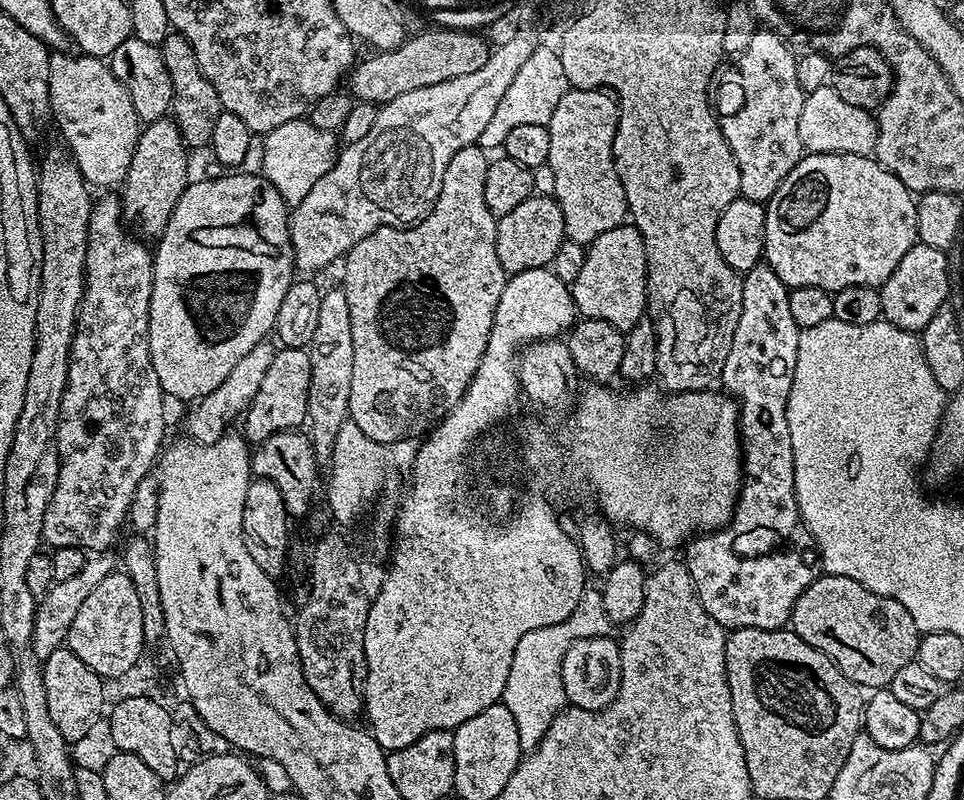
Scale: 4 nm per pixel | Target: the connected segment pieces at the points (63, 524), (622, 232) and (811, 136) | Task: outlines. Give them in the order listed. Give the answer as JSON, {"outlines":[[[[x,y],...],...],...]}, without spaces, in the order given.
{"outlines":[[[[112,194],[101,195],[104,197],[93,203],[88,223],[84,293],[76,315],[76,333],[72,339],[70,368],[60,403],[56,435],[60,469],[56,489],[42,522],[43,543],[47,547],[49,544],[52,550],[111,549],[120,527],[125,527],[128,507],[132,505],[138,486],[151,473],[148,472],[151,468],[153,471],[165,443],[166,397],[158,382],[158,374],[154,374],[148,341],[153,253],[143,239],[137,238],[126,227],[122,219],[121,197],[108,195]]],[[[625,222],[614,230],[606,230],[606,234],[598,234],[598,238],[587,245],[586,263],[570,287],[576,311],[585,320],[610,322],[610,326],[627,334],[638,321],[645,319],[648,307],[648,263],[646,246],[635,224]]],[[[831,86],[807,93],[798,118],[798,134],[803,147],[809,153],[858,154],[872,156],[876,151],[876,118],[867,108],[850,106],[843,98],[838,98]]]]}

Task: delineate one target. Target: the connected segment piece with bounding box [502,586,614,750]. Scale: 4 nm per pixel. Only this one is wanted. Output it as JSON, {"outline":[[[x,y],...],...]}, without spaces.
{"outline":[[[588,586],[585,587],[578,606],[574,606],[574,614],[570,614],[566,622],[542,626],[538,630],[522,634],[518,650],[514,650],[514,662],[510,662],[510,678],[506,678],[506,690],[502,697],[506,710],[510,710],[514,723],[518,725],[521,749],[535,750],[546,730],[550,730],[550,722],[554,722],[554,718],[566,707],[562,662],[570,646],[579,639],[591,636],[611,637],[613,632],[614,625],[607,617],[601,589]]]}

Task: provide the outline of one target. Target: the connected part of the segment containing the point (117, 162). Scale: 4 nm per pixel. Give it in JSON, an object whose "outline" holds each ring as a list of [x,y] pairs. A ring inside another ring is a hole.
{"outline":[[[56,50],[48,57],[48,100],[52,104],[52,116],[60,123],[63,143],[78,166],[84,183],[93,189],[108,190],[111,184],[119,185],[127,176],[142,122],[138,114],[134,114],[134,102],[130,102],[126,86],[114,78],[111,67],[101,57],[67,56],[66,53]]]}

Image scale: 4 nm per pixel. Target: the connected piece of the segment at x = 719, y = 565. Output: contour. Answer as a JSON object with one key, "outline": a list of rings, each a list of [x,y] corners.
{"outline":[[[766,262],[756,264],[749,272],[743,273],[738,327],[734,330],[734,342],[730,342],[730,354],[726,354],[726,366],[722,366],[719,379],[723,391],[736,401],[740,409],[738,431],[742,445],[742,487],[731,520],[722,528],[697,535],[687,545],[686,563],[698,598],[706,614],[710,614],[710,618],[726,630],[784,628],[792,619],[794,602],[798,602],[800,595],[816,581],[818,575],[816,543],[804,525],[796,501],[794,450],[790,446],[790,422],[786,422],[786,406],[790,386],[794,386],[794,362],[798,358],[800,337],[800,327],[794,318],[790,318],[789,291],[782,278],[778,278]]]}

